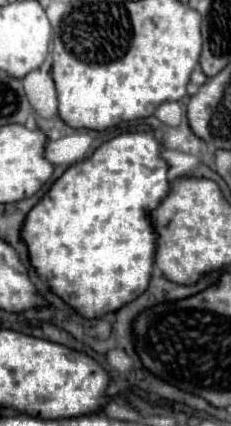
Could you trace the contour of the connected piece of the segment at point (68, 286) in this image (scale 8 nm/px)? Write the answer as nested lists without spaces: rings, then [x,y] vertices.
[[[148,132],[120,134],[104,142],[88,160],[76,164],[82,168],[68,168],[26,216],[22,238],[28,244],[32,266],[40,276],[48,278],[54,294],[86,318],[120,310],[144,294],[150,284],[158,248],[158,234],[150,214],[170,192],[168,164],[160,152],[162,144]]]

